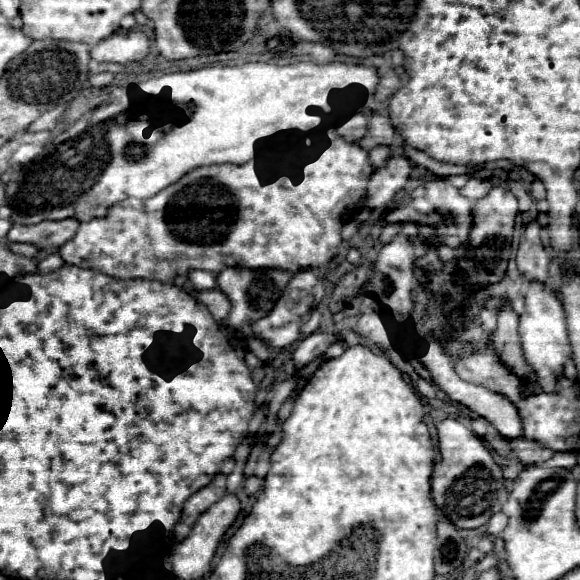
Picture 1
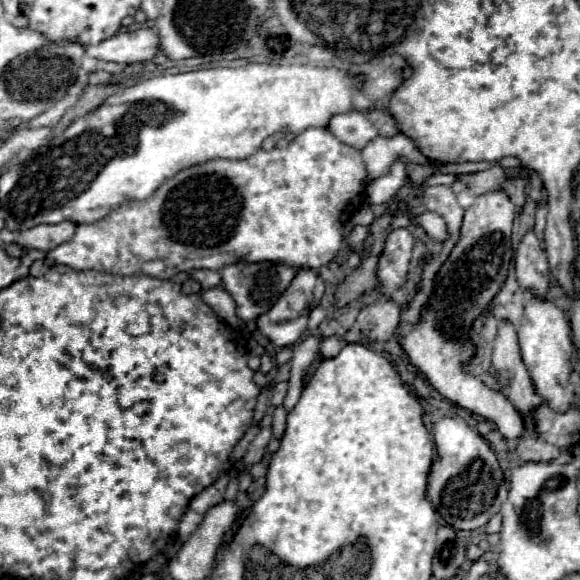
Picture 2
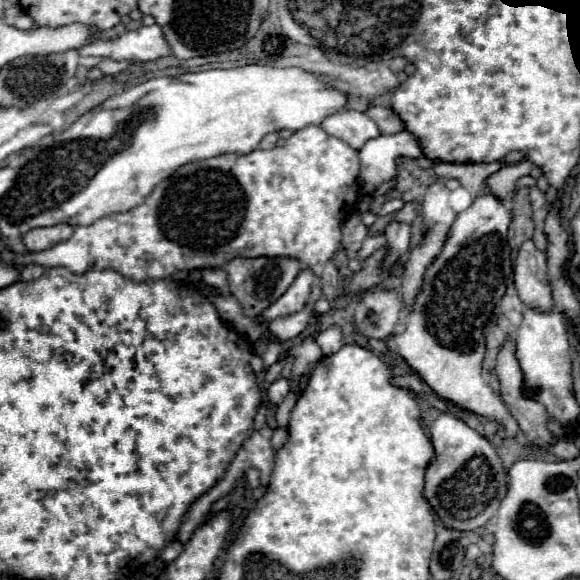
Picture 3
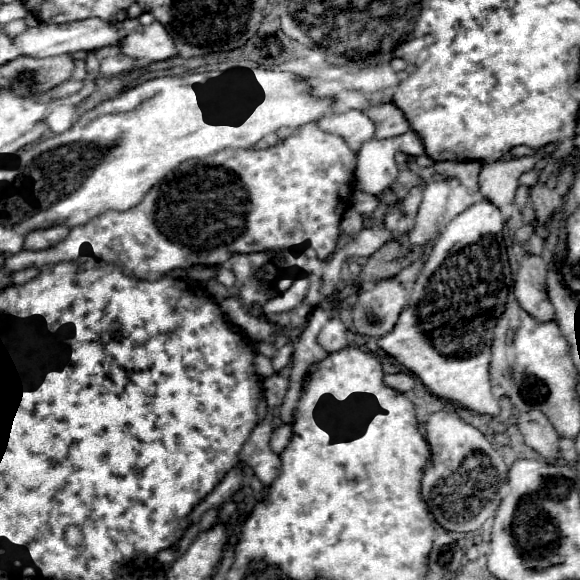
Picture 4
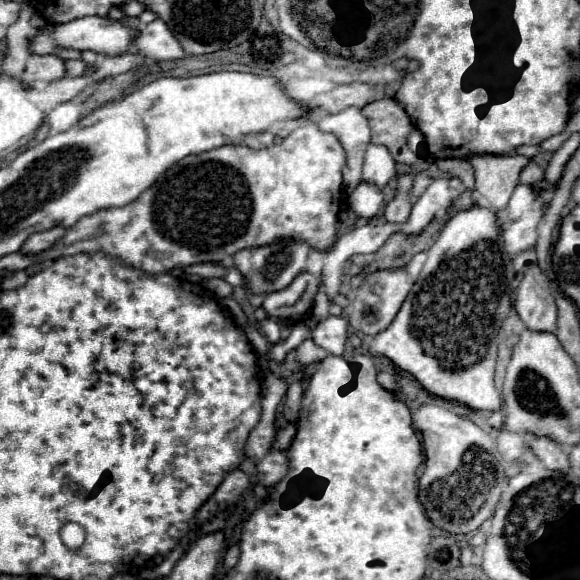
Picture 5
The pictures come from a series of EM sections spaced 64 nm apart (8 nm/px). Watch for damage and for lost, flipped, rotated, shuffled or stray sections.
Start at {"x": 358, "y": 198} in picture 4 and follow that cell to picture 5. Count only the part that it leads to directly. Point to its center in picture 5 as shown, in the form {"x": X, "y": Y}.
{"x": 365, "y": 201}

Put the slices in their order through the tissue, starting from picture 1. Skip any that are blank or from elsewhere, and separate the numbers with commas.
1, 2, 3, 4, 5

